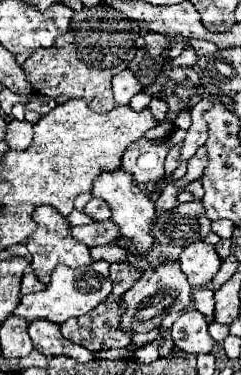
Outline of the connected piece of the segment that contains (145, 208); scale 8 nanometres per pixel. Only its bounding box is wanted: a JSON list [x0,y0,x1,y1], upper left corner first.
[91,170,157,256]

